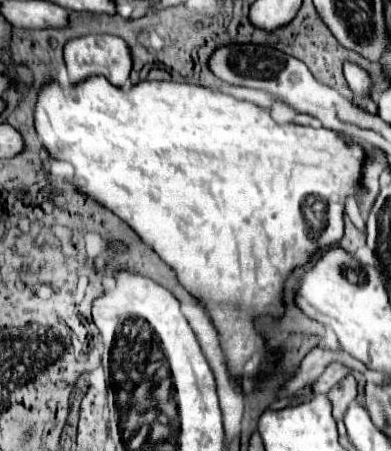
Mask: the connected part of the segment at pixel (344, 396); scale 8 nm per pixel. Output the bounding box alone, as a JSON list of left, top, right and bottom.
[327,375,357,419]

